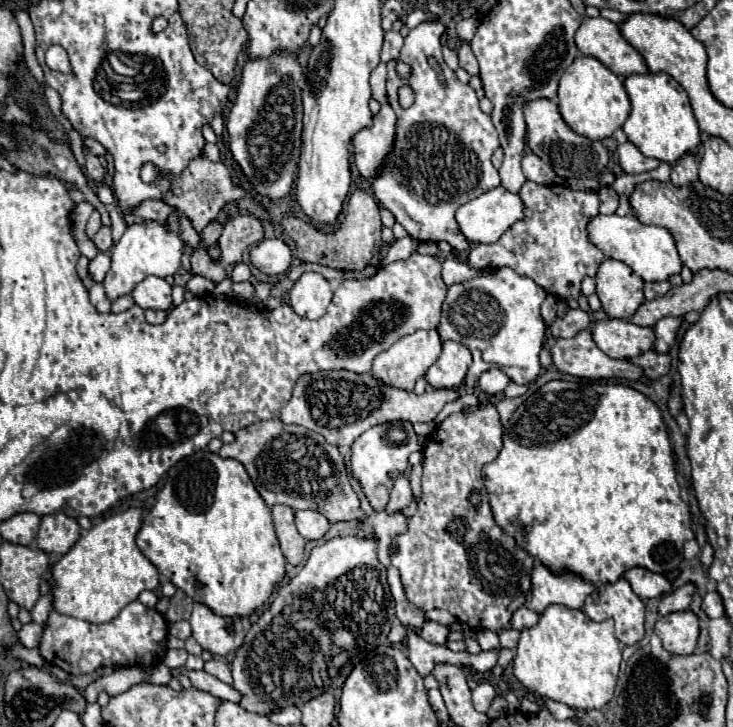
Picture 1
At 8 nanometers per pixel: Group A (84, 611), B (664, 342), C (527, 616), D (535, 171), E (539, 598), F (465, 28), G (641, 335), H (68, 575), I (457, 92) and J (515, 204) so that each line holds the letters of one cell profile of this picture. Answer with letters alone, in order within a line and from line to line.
A H
B
C
D
E
F
G
I
J

